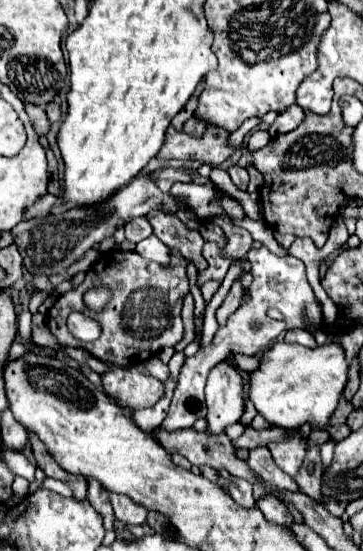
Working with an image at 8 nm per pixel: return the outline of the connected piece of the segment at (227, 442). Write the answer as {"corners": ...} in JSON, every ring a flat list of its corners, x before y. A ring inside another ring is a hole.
{"corners":[[162,426,154,428,152,430,152,436,158,440,158,444,168,452,168,454,182,454,184,458,188,458,194,466,210,466,212,468,226,468,232,476,238,476,238,478,244,478,244,480,250,480,250,482,256,482,258,478,250,472,248,464,244,460,238,460,236,454,234,454,234,446,231,439,225,435,209,436,202,434,207,432,197,432,193,428,184,428,180,430,174,430,174,432,166,432]]}

